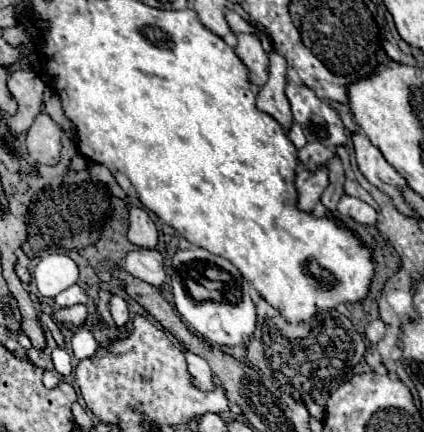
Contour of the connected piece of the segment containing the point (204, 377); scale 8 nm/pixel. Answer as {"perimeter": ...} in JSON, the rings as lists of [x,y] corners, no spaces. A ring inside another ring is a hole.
{"perimeter":[[[185,352],[185,358],[187,358],[187,372],[191,372],[191,380],[195,380],[195,388],[203,388],[203,392],[211,392],[211,388],[215,388],[215,382],[209,364],[191,352]]]}

